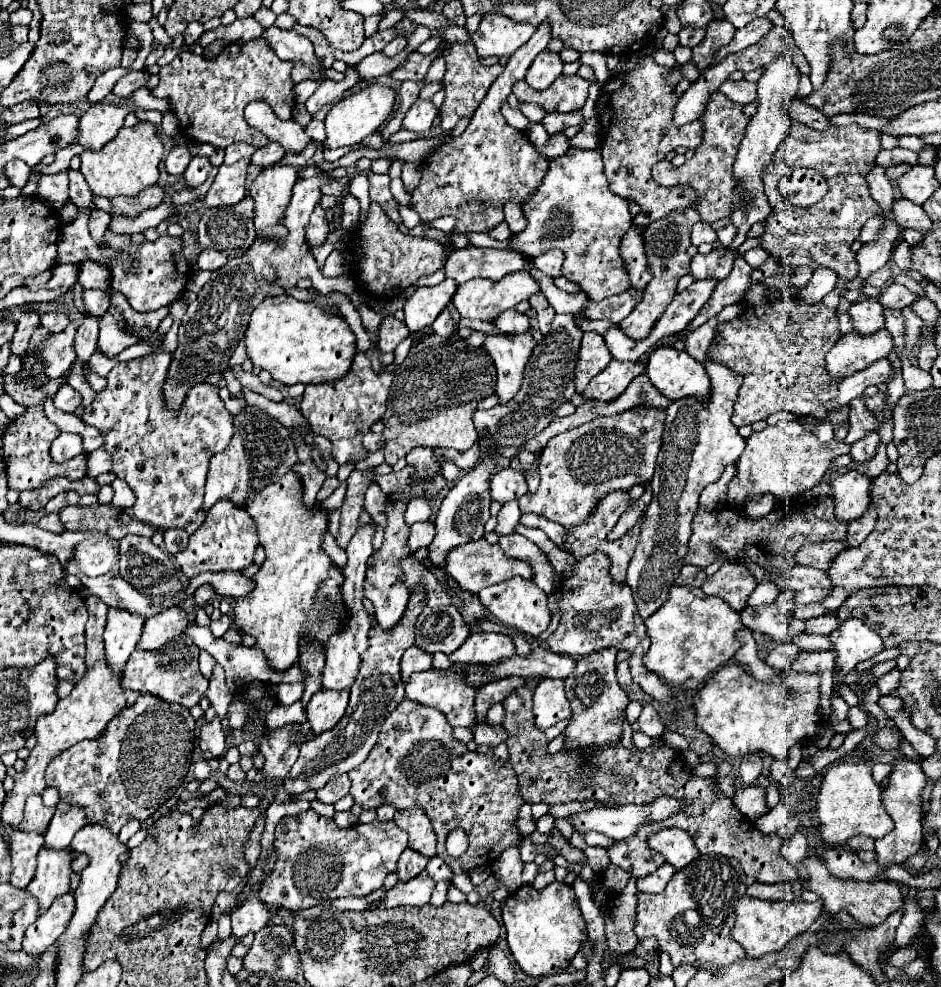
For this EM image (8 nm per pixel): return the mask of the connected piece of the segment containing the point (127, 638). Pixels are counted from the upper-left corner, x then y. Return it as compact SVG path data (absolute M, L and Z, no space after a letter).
M109 608L107 612L107 628L105 628L105 652L107 664L115 674L121 674L125 662L135 650L139 636L143 634L145 624L143 614L133 614L123 608Z

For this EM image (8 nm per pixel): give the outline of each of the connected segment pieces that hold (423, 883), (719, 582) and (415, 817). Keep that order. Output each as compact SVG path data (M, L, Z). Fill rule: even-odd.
M421 872L419 876L411 878L409 882L397 882L393 888L385 890L385 896L373 904L373 908L395 908L395 906L423 906L429 902L435 882L427 876L427 872Z
M723 564L701 588L705 594L715 594L735 608L735 612L741 612L747 606L747 596L757 588L757 580L741 564Z
M411 808L411 810L403 810L395 814L395 824L403 830L407 830L409 834L409 848L423 854L425 858L433 858L437 840L435 840L435 832L433 826L427 818L427 814L421 808Z

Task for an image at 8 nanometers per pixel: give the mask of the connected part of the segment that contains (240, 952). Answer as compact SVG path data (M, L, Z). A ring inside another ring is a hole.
M247 934L245 938L241 938L241 940L235 944L235 948L231 950L231 954L233 954L233 956L237 956L237 958L243 958L243 956L247 954L247 950L249 950L251 942L253 942L253 934Z

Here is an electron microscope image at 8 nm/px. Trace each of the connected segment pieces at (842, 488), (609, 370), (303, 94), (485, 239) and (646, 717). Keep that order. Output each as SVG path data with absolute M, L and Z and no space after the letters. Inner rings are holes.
M849 470L845 474L831 472L831 498L835 500L835 518L843 522L851 522L863 516L869 506L871 480L857 470Z
M611 360L609 366L599 372L589 386L585 388L585 396L589 400L601 400L601 402L609 402L613 398L617 398L627 384L645 372L645 364L643 362L621 362L621 360Z
M303 80L303 82L299 82L299 84L295 84L295 100L297 102L305 102L315 90L319 88L319 82L317 80Z
M469 232L469 234L465 234L467 238L469 238L469 242L473 244L473 246L485 246L485 248L503 248L505 246L505 242L497 242L497 240L493 240L489 234L485 234L485 232Z
M645 704L641 710L641 716L637 720L639 730L651 738L661 738L663 730L665 730L665 722L661 720L661 716L657 714L657 710L651 704Z

